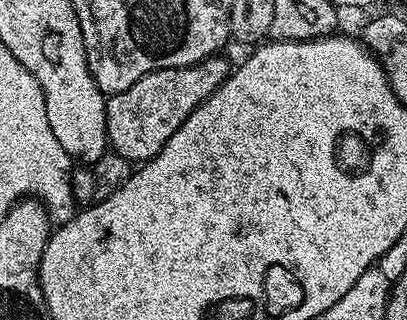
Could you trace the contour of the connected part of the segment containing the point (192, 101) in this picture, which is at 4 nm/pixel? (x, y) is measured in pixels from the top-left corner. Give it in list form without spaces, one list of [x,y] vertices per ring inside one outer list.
[[[224,55],[208,57],[186,67],[154,71],[134,87],[126,87],[126,91],[113,93],[107,98],[106,127],[108,128],[108,144],[111,152],[122,155],[127,161],[143,163],[151,161],[162,147],[186,123],[186,119],[204,102],[228,77],[230,64]]]

